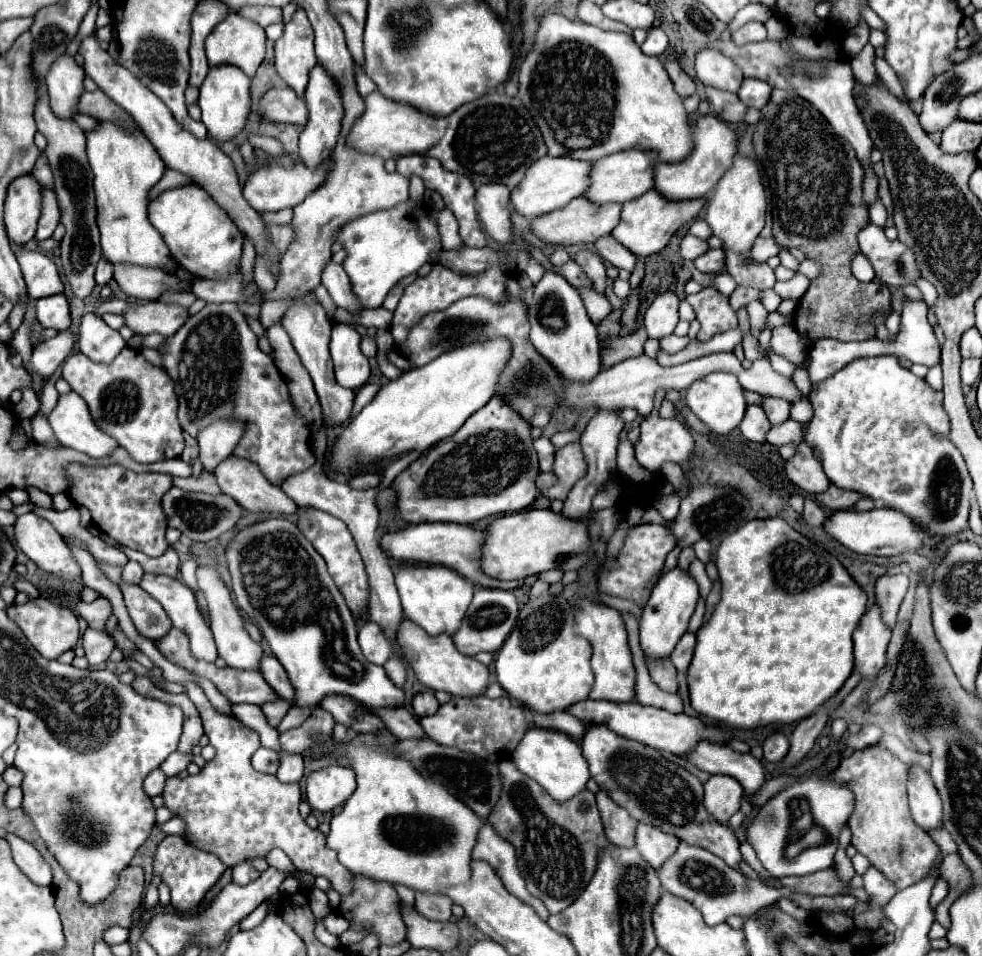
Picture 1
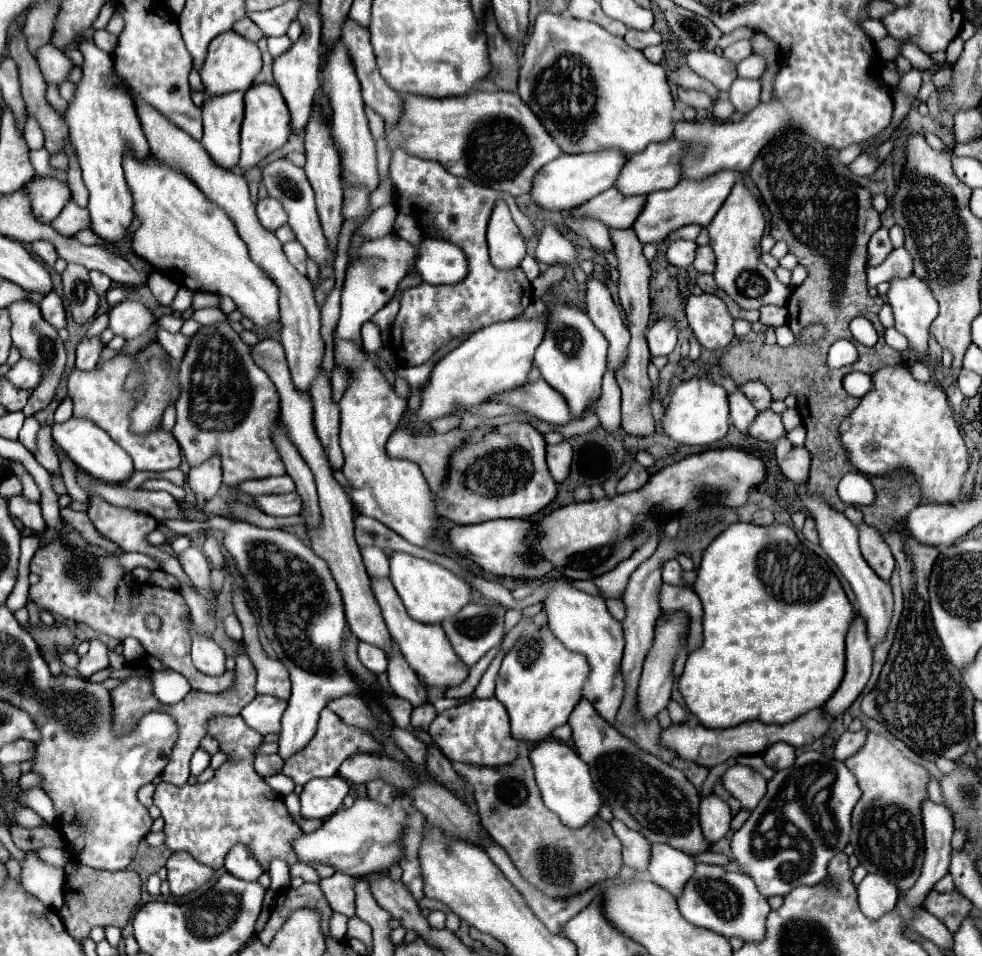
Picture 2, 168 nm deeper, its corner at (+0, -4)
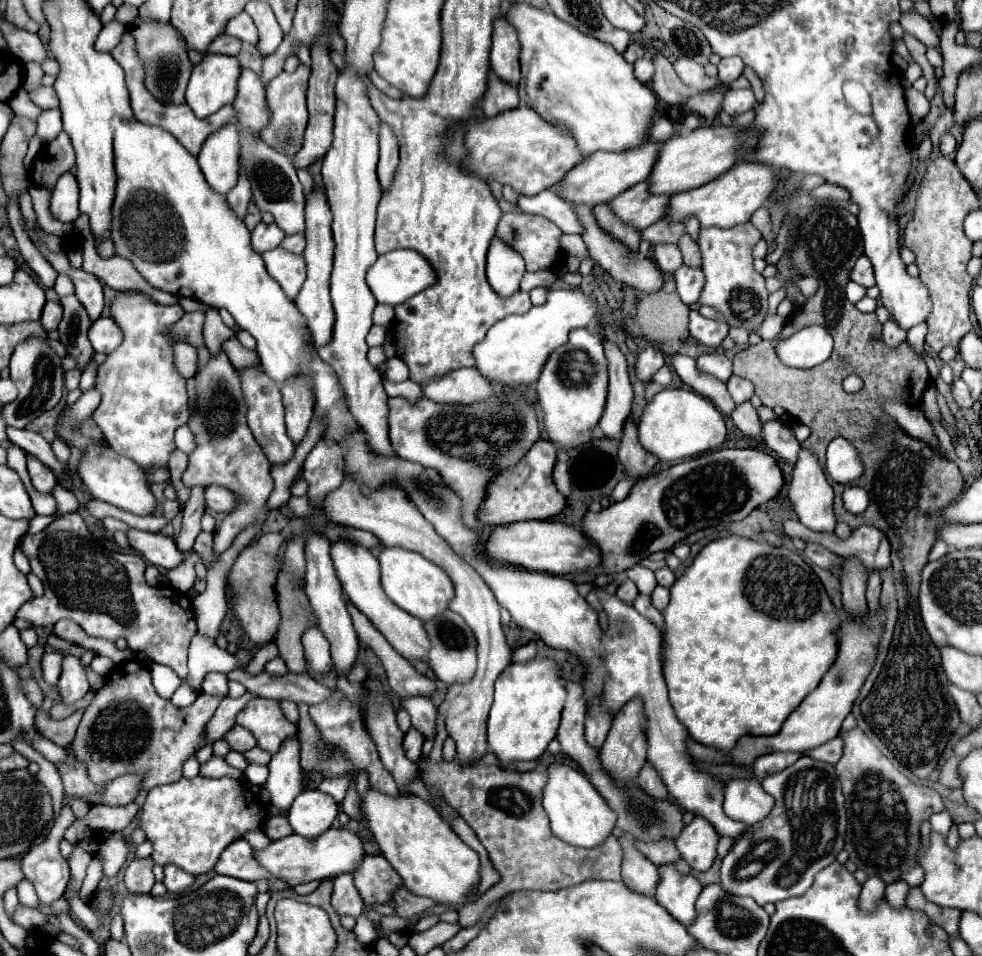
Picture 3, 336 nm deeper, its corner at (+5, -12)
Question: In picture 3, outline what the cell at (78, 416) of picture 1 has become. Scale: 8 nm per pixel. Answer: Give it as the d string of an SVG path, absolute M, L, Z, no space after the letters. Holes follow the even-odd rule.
M106 448L104 454L94 454L94 450L88 450L86 454L82 454L80 462L78 462L78 472L80 472L82 482L86 484L86 488L90 490L90 494L96 500L108 502L108 504L112 504L120 510L132 512L136 516L150 516L150 514L154 514L154 510L158 506L144 470L138 464L134 464L130 458L118 456L110 448Z

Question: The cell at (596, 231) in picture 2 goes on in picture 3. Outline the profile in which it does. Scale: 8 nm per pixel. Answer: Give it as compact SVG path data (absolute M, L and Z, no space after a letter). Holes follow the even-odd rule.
M556 188L542 190L534 196L520 196L518 206L528 214L540 214L552 220L564 234L582 234L582 226L572 212L572 206L558 194Z

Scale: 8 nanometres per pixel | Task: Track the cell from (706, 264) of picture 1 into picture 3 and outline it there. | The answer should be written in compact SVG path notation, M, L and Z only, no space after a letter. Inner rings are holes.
M688 234L682 236L682 240L678 240L678 248L680 248L682 256L684 256L684 264L688 264L688 266L700 266L702 264L700 248Z

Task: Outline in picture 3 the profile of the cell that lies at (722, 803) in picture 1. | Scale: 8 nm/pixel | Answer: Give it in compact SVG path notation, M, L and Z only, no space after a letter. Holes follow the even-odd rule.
M694 818L682 834L674 840L680 852L680 858L696 872L706 872L716 858L718 834L712 824L704 818Z

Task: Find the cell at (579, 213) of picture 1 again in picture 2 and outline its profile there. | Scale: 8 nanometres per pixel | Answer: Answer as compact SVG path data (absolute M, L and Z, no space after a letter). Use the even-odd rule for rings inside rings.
M609 188L597 194L595 198L591 198L589 202L573 208L571 214L577 218L599 220L607 228L625 230L625 228L631 228L643 204L645 204L643 196L623 196L615 188Z

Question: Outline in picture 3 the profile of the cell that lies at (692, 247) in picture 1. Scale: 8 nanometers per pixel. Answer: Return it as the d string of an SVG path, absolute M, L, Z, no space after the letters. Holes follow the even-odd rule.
M656 244L654 258L662 272L676 272L682 266L682 254L676 244Z

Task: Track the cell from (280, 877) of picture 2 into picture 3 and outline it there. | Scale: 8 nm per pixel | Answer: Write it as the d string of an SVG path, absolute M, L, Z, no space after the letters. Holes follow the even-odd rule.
M252 830L252 832L248 832L248 834L246 834L246 840L248 840L250 846L256 848L256 850L262 850L262 848L266 848L266 846L270 844L270 838L268 838L262 830Z

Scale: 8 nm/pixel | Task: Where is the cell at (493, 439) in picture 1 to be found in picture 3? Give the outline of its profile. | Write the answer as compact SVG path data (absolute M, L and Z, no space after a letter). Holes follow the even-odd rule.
M538 440L534 448L530 448L530 452L512 470L500 472L498 478L492 480L488 496L480 506L478 518L484 524L498 526L520 520L548 520L560 514L566 506L566 498L558 492L552 480L554 464L556 464L556 446L550 440Z

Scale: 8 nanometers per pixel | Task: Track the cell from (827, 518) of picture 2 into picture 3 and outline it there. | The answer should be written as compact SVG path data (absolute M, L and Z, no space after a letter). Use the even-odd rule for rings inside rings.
M800 448L800 452L798 452L798 462L794 466L794 476L790 482L788 498L804 526L808 526L810 530L828 530L828 532L834 530L836 518L832 512L832 498L834 498L832 486L828 484L826 474L824 474L822 466L818 464L818 458L814 456L814 452L810 452L806 448Z

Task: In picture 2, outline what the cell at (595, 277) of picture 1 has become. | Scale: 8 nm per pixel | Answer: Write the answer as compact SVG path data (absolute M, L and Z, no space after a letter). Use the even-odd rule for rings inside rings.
M597 278L587 280L587 314L593 320L593 324L603 332L603 336L609 342L609 354L607 354L607 366L617 372L625 358L625 348L629 344L629 332L623 324L623 318L611 298L609 288L605 282Z

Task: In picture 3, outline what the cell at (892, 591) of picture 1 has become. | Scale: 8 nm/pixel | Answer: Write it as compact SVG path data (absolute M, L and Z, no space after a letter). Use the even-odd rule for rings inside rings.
M786 520L784 532L790 538L802 538L804 542L816 542L838 556L858 556L868 570L882 570L890 566L890 540L874 526L856 528L848 540L836 538L834 532L810 532L800 520Z

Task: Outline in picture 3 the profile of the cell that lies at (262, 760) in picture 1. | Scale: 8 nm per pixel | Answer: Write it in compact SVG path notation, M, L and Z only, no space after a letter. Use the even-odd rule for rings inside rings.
M250 764L250 766L246 766L244 776L246 776L246 780L252 782L254 786L264 786L264 784L266 784L266 778L268 778L268 766Z

